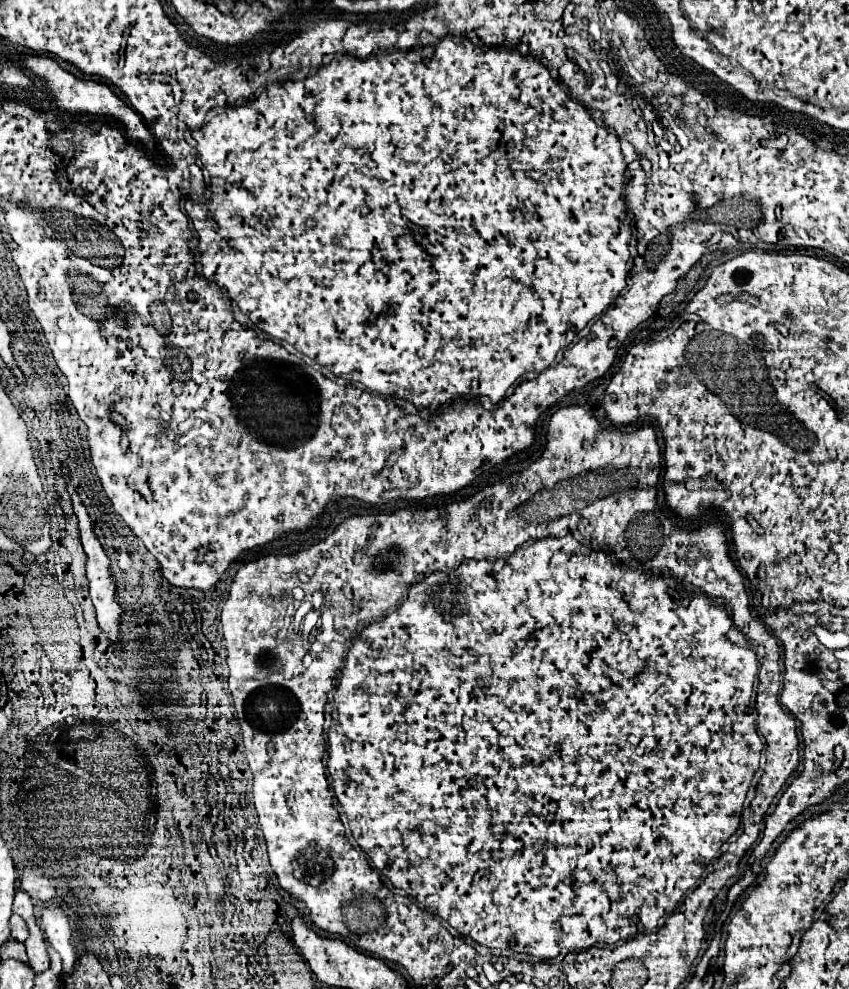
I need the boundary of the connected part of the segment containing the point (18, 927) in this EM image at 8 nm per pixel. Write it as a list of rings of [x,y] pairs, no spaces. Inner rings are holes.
[[[12,914],[9,920],[11,937],[19,942],[24,943],[28,937],[28,929],[24,920],[16,914]]]

